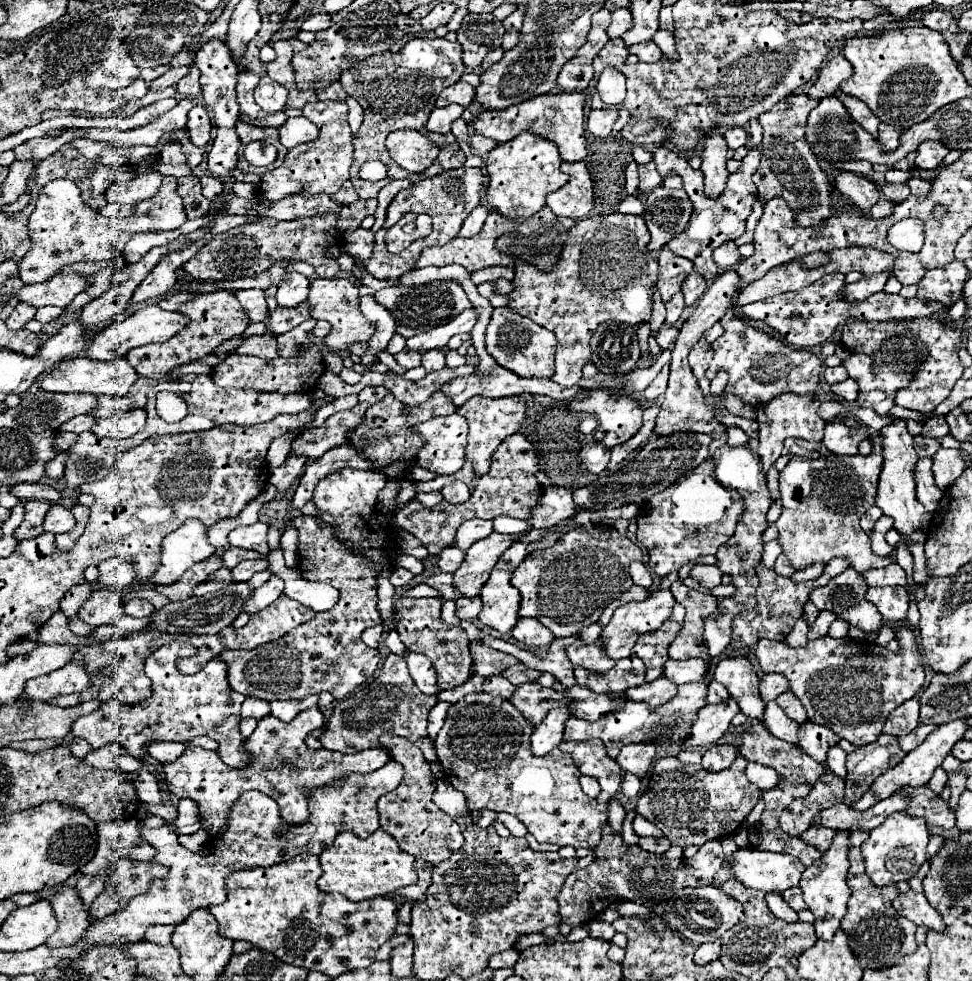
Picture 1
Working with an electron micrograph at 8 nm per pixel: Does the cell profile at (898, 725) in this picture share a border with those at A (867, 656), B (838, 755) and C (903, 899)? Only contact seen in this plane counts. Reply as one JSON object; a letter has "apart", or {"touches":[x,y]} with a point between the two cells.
{"A":{"touches":[895,708]},"B":"apart","C":"apart"}

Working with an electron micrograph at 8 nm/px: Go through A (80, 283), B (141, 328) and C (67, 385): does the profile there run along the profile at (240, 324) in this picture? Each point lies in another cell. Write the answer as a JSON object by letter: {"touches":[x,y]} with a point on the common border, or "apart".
{"A":"apart","B":{"touches":[164,340]},"C":{"touches":[132,366]}}

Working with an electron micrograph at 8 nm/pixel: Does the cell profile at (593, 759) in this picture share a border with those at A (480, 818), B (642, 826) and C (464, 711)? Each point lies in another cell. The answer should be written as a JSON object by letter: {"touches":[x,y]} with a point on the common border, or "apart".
{"A":"apart","B":"apart","C":{"touches":[573,759]}}

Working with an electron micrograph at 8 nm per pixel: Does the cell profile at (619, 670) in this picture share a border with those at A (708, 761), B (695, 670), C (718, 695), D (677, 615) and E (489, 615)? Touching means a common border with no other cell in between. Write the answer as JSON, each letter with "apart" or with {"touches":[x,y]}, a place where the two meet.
{"A":"apart","B":"apart","C":"apart","D":{"touches":[643,664]},"E":"apart"}

